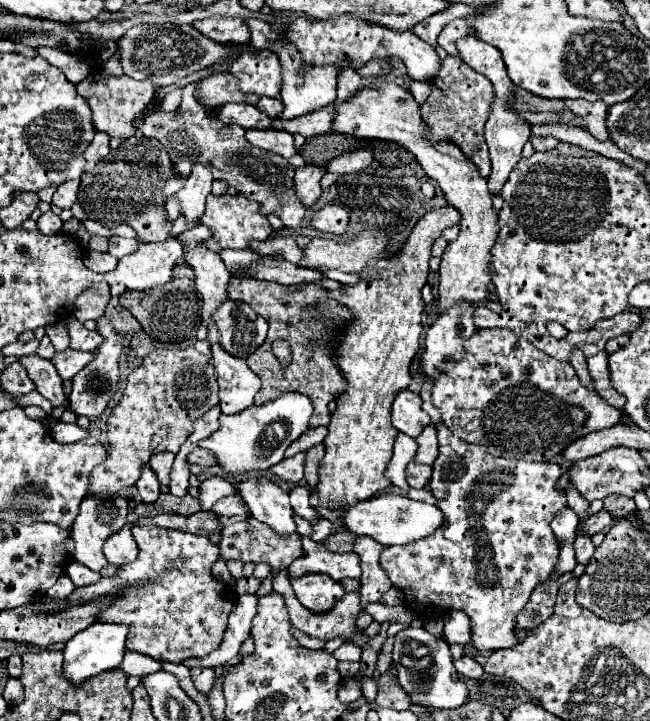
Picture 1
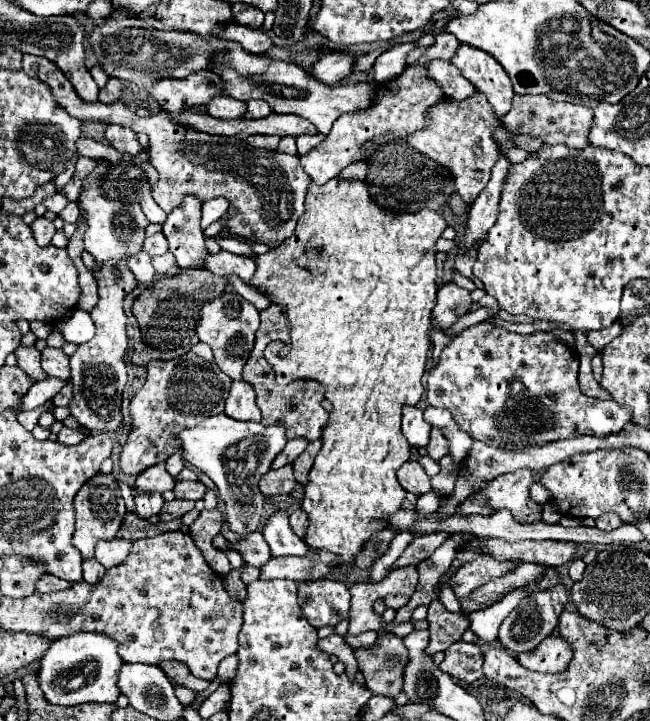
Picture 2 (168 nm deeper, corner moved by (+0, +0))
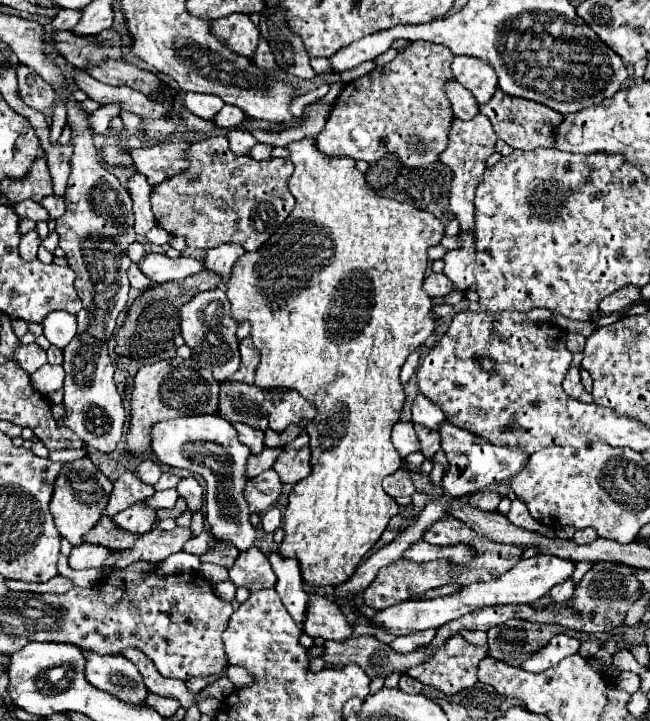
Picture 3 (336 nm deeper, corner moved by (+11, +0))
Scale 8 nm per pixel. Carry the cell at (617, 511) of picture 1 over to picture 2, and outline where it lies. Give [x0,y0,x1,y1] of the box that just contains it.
[596,514,620,532]

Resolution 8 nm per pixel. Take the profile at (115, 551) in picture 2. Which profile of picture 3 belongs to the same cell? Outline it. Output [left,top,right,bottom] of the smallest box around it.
[69,544,111,570]

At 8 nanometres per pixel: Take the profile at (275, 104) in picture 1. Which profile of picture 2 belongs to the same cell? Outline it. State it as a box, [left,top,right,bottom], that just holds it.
[244,100,272,118]

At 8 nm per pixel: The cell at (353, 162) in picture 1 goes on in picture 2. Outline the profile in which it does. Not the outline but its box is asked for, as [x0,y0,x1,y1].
[406,94,500,206]

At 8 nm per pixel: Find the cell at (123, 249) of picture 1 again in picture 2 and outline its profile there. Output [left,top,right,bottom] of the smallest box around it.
[128,250,156,284]

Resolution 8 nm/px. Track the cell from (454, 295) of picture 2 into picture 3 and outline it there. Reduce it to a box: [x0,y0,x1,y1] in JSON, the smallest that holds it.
[423,274,453,298]

